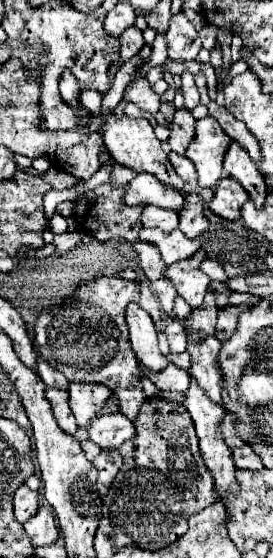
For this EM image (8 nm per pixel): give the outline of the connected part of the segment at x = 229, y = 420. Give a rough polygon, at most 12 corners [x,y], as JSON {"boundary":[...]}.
{"boundary":[[225,413],[221,435],[231,449],[243,445],[235,437],[235,415]]}

